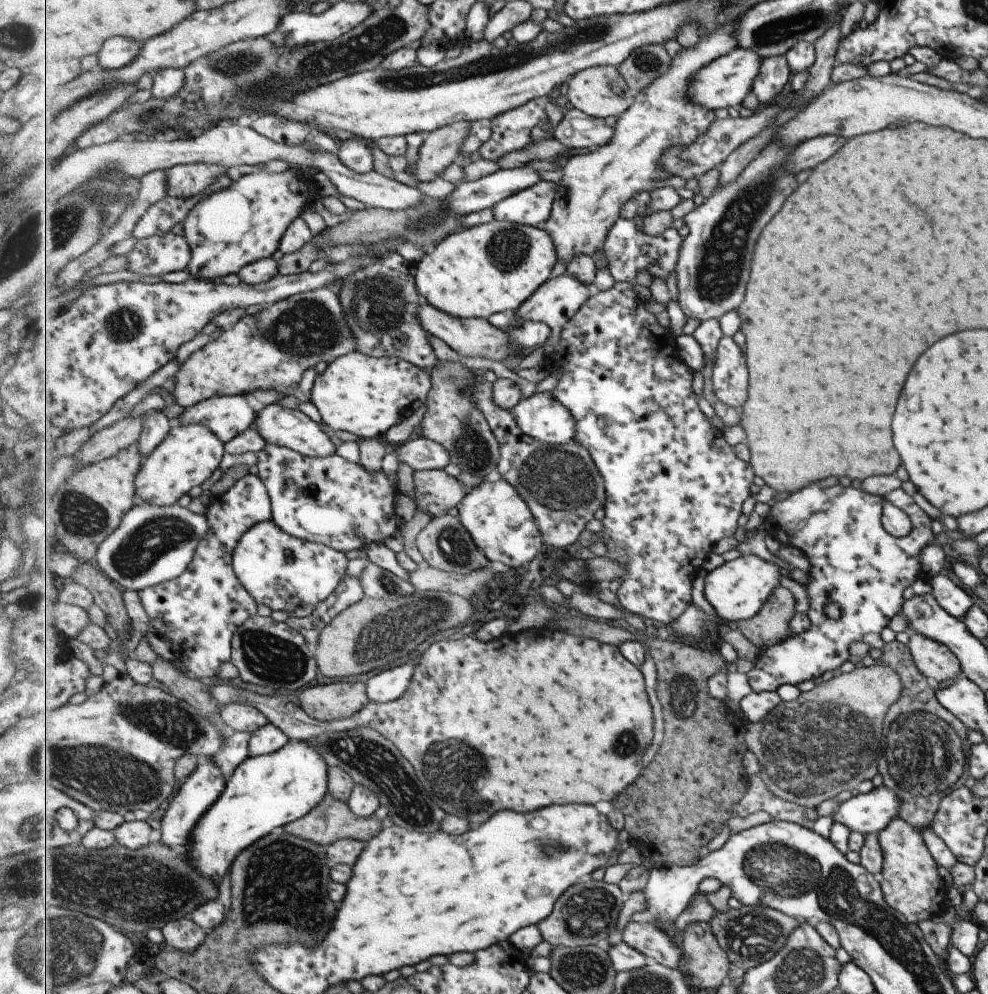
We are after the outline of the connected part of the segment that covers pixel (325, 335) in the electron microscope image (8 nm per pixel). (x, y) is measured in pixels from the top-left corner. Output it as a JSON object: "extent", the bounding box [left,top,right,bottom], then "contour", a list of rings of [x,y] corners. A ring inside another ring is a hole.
{"extent":[173,286,358,409],"contour":[[[326,286],[322,289],[297,293],[281,299],[255,315],[246,315],[233,328],[223,330],[216,338],[197,349],[179,366],[175,374],[173,396],[177,404],[185,409],[211,397],[221,395],[245,395],[258,390],[276,390],[292,394],[300,388],[305,371],[321,362],[333,363],[339,357],[358,350],[358,342],[347,322],[341,293],[335,293]]]}

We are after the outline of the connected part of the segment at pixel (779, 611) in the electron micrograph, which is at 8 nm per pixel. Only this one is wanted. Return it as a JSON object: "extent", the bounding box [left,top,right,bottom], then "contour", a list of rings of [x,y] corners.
{"extent":[738,584,795,650],"contour":[[[781,584],[767,599],[763,610],[752,619],[740,621],[738,628],[757,648],[765,650],[791,636],[789,623],[795,616],[795,606],[795,593]]]}

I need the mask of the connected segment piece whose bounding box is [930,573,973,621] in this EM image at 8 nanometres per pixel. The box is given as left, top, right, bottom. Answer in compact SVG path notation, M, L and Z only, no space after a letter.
M937 573L930 580L931 596L949 615L962 620L972 604L971 598L945 575Z

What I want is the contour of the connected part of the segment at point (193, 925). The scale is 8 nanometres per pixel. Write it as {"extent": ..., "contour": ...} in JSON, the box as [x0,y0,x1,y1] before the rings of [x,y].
{"extent":[162,916,205,951],"contour":[[[191,916],[177,919],[167,923],[162,931],[166,938],[166,944],[173,946],[178,951],[195,950],[203,944],[205,931]]]}

